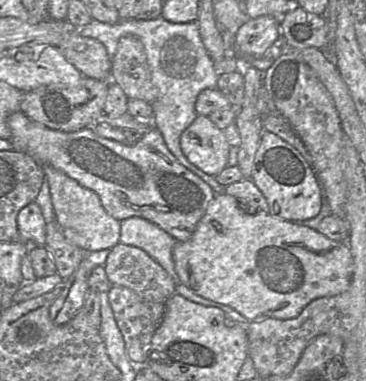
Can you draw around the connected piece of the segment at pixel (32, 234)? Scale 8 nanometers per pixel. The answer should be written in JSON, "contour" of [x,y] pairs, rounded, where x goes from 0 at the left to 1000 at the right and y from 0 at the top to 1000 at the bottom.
{"contour":[[[93,528],[63,543],[46,567],[55,633],[85,648],[120,648],[126,583],[104,535]]]}

